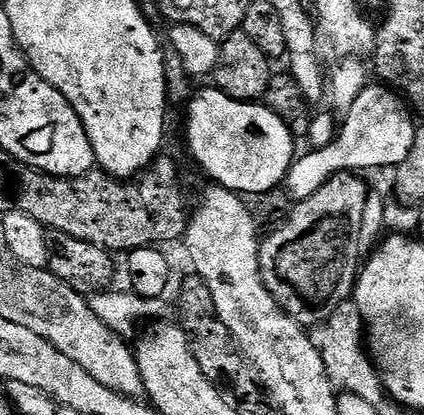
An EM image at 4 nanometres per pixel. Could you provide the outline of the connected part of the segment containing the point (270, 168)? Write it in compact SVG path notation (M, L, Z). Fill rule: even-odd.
M208 87L186 102L187 108L187 149L191 157L211 176L216 185L234 189L240 195L264 193L270 189L280 188L286 182L287 173L297 158L295 151L296 134L280 117L268 109L266 104L238 101L221 90Z

